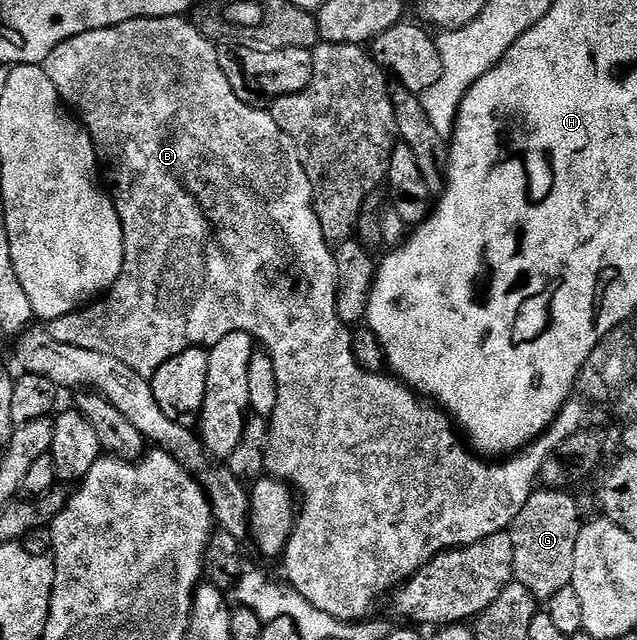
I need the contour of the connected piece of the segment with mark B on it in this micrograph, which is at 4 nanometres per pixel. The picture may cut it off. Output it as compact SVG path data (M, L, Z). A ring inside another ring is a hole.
M183 16L125 20L125 24L85 32L57 44L57 48L49 52L41 65L49 80L53 80L53 88L57 88L60 98L73 111L74 117L83 123L93 140L95 155L99 158L123 229L121 276L117 276L111 289L98 300L92 301L74 314L66 314L50 322L49 329L53 340L61 340L61 344L73 344L73 348L89 348L89 352L113 356L113 360L129 364L133 372L146 379L150 379L155 370L161 368L161 364L169 362L173 356L192 348L203 348L199 346L216 346L222 338L238 330L254 338L256 343L270 354L279 396L277 408L269 417L271 443L264 456L264 464L270 477L288 483L301 499L295 531L281 555L290 589L296 590L309 604L313 604L314 608L327 612L329 616L345 622L358 622L372 613L370 610L382 594L390 595L425 564L435 562L440 554L472 546L489 536L504 533L513 525L517 520L517 512L525 508L529 496L537 489L541 464L545 464L557 444L584 429L586 422L583 421L587 418L588 407L582 401L567 401L551 427L531 445L523 447L514 456L507 456L502 460L488 460L464 441L451 415L442 406L430 400L421 400L420 395L394 376L388 376L386 373L370 374L362 370L351 347L352 331L344 326L337 316L335 251L332 243L328 242L323 234L323 223L320 222L313 205L311 181L301 164L301 156L293 140L289 140L289 136L285 136L285 132L277 128L270 112L245 104L239 99L237 92L233 92L233 84L229 84L229 80L225 80L225 72L221 72L216 43L210 42L195 27L194 21Z

